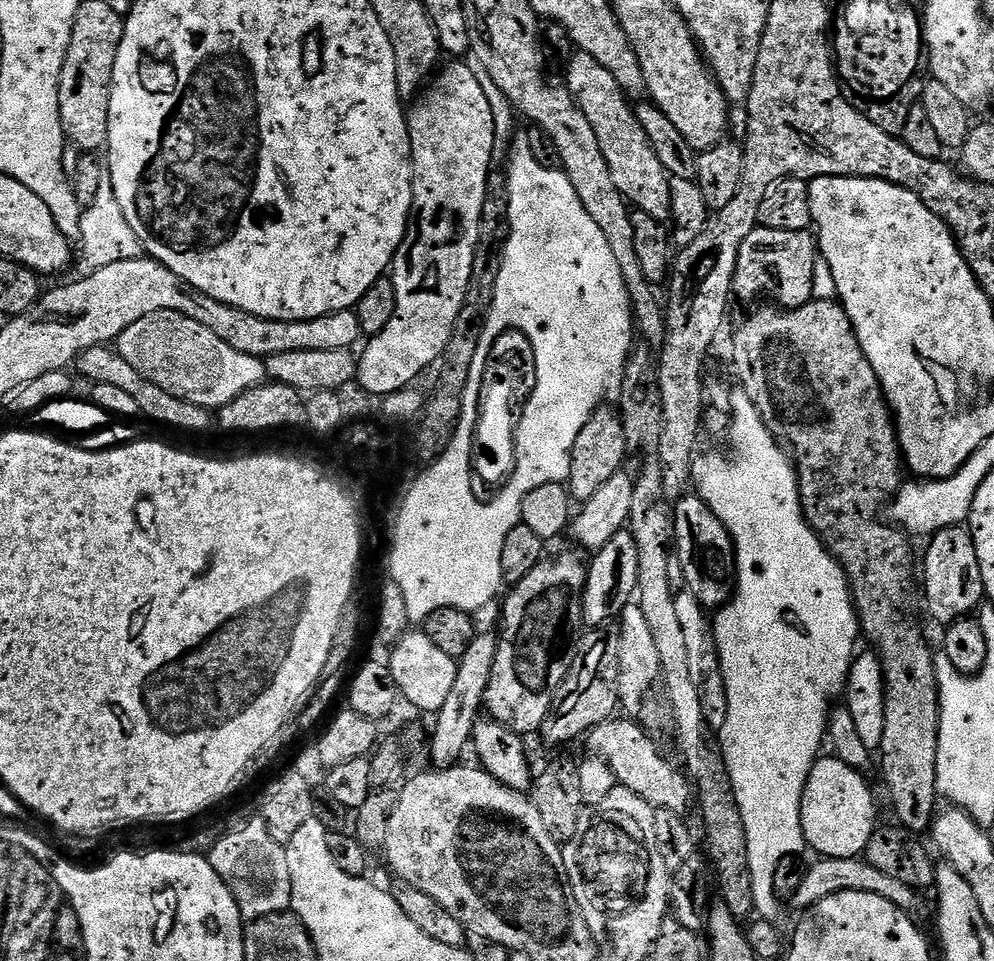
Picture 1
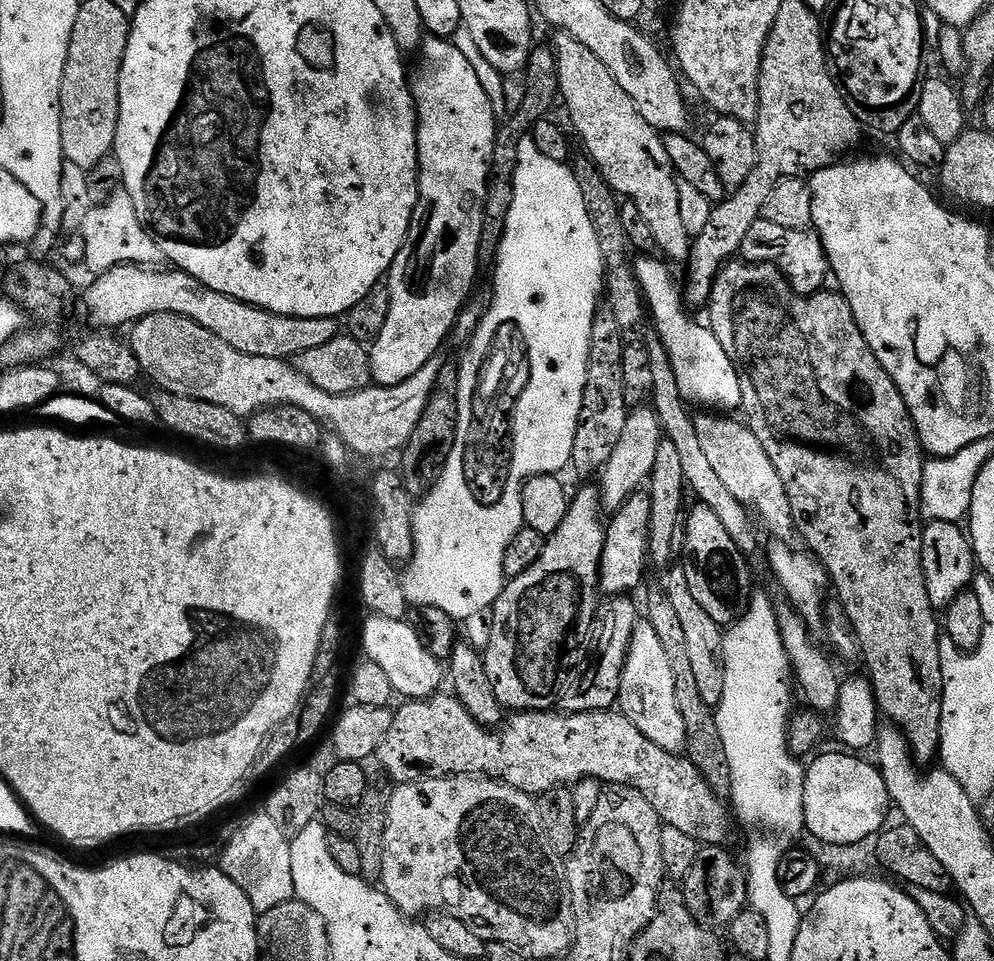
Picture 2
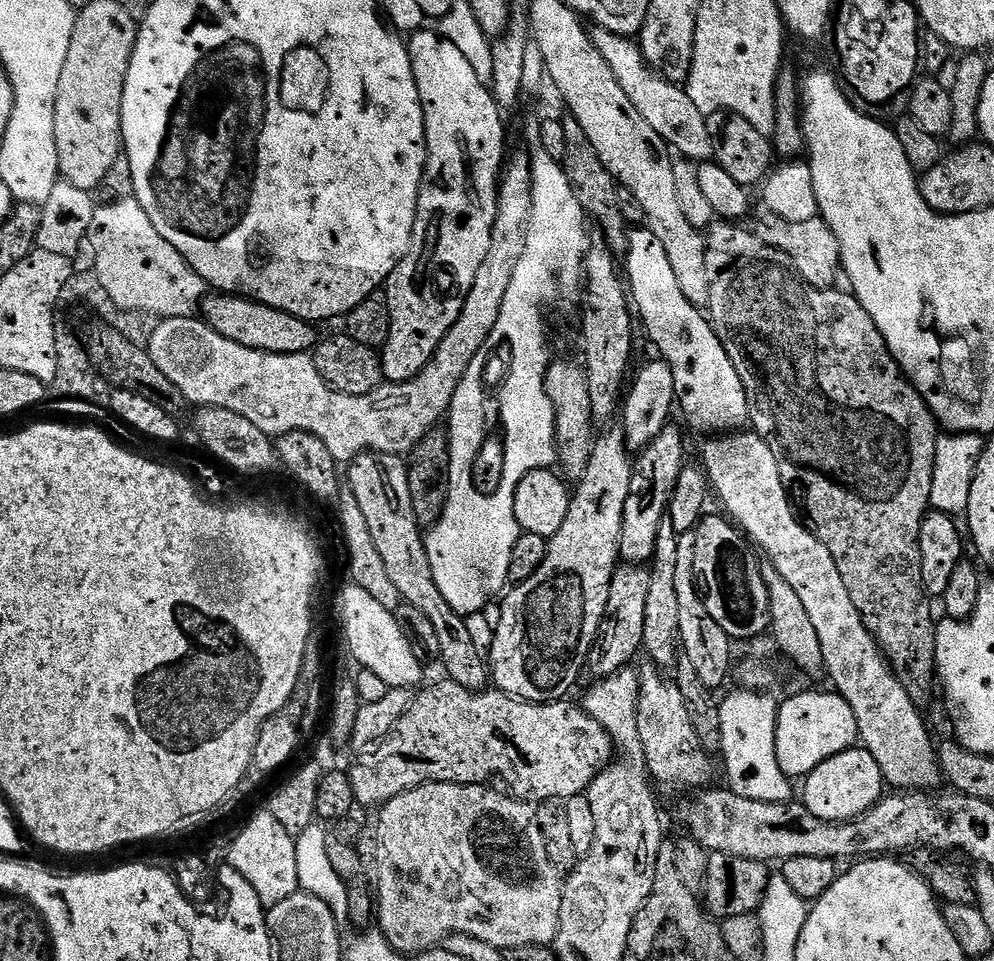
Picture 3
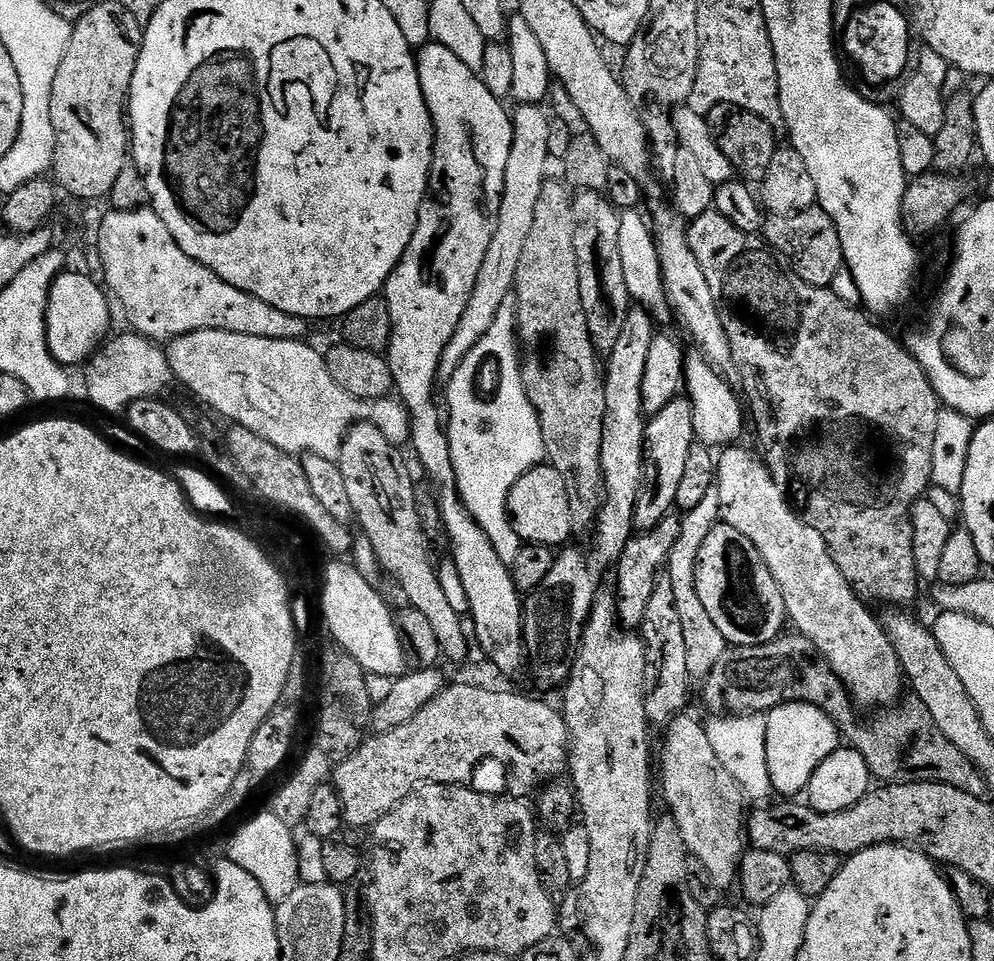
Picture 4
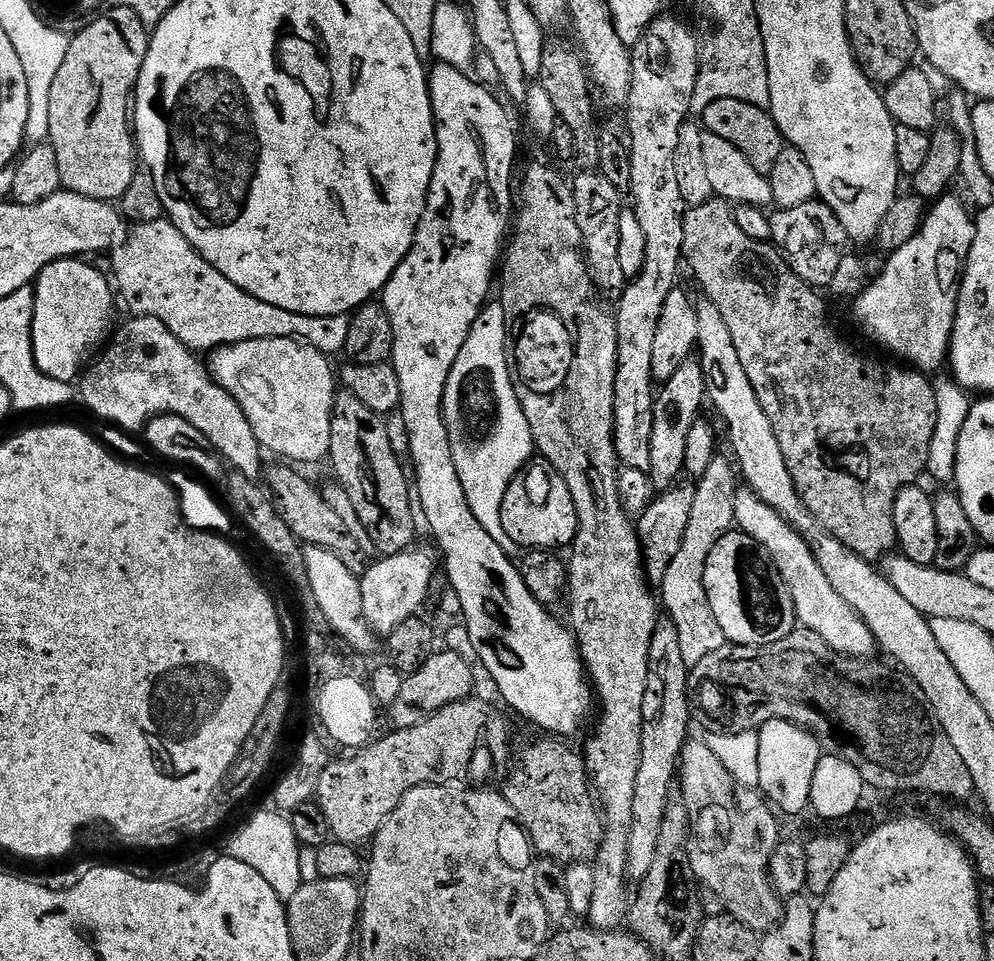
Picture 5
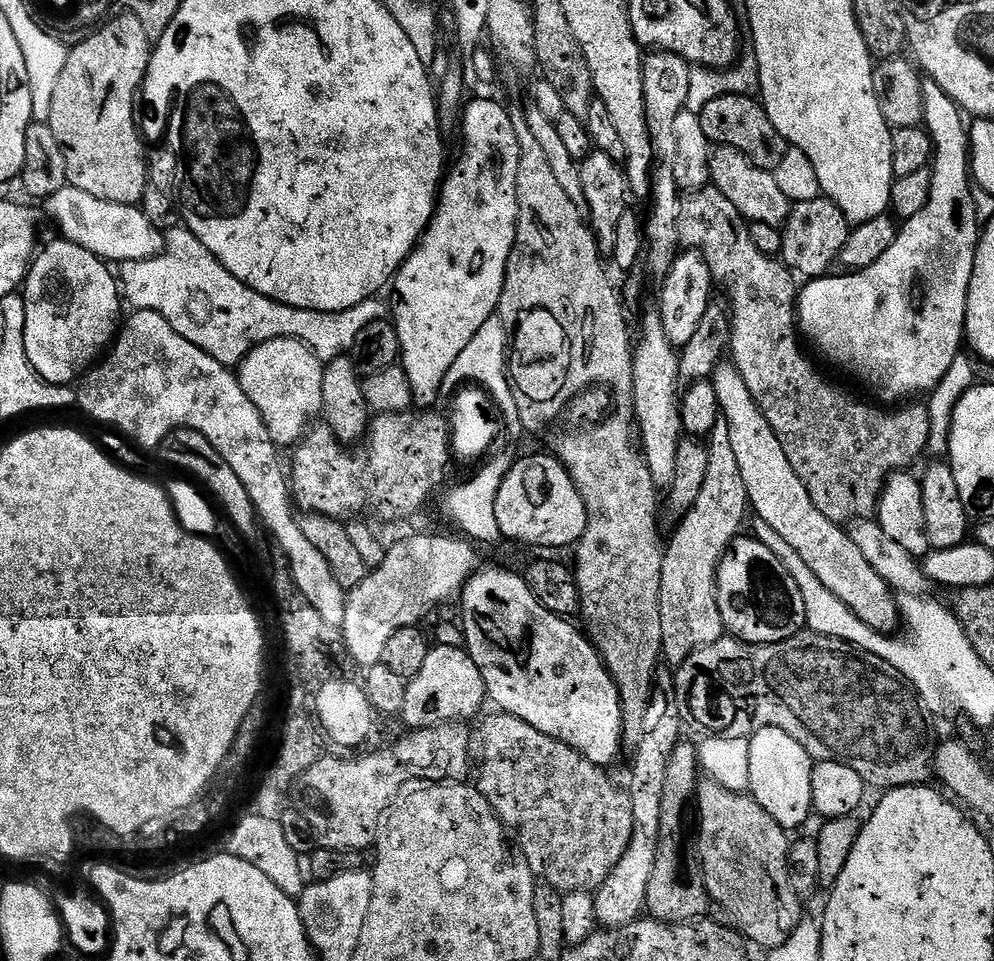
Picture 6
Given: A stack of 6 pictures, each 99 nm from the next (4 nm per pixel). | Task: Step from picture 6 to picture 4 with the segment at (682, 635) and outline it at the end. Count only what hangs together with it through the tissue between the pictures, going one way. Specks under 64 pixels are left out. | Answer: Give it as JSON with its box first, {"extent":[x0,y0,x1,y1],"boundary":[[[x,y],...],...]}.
{"extent":[666,491,730,682],"boundary":[[[710,491],[693,509],[685,511],[680,521],[678,542],[674,542],[674,550],[670,550],[670,558],[666,565],[666,575],[670,578],[674,598],[678,601],[678,615],[682,617],[682,631],[686,637],[686,666],[690,670],[693,681],[703,682],[711,677],[714,666],[718,666],[718,658],[727,652],[730,645],[722,638],[722,630],[714,626],[714,621],[702,606],[702,598],[698,598],[696,589],[696,563],[698,550],[702,550],[702,542],[716,524],[721,523],[719,494]]]}

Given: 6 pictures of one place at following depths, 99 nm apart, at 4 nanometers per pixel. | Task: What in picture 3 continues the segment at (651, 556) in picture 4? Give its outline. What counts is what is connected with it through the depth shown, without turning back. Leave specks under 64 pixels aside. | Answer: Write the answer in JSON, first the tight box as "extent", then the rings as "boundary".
{"extent":[586,566,650,678],"boundary":[[[620,566],[617,567],[616,573],[612,576],[612,581],[610,582],[610,598],[606,602],[606,614],[604,615],[604,621],[600,623],[600,634],[596,638],[596,643],[592,646],[592,652],[588,655],[588,662],[586,665],[587,675],[592,675],[592,678],[603,678],[606,676],[615,676],[617,672],[622,668],[627,668],[633,663],[632,659],[636,655],[641,655],[642,649],[644,647],[644,639],[642,638],[642,626],[646,626],[646,597],[648,591],[650,590],[650,571],[644,566]]]}

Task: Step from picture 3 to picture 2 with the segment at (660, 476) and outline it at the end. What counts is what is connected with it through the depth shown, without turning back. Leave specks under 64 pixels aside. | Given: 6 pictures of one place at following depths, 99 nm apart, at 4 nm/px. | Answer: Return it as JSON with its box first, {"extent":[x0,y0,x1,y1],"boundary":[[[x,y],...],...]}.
{"extent":[600,491,652,597],"boundary":[[[647,491],[635,492],[607,521],[604,549],[600,563],[600,587],[605,597],[628,596],[644,580],[644,571],[650,568],[648,531],[650,530],[650,506],[652,498]]]}

